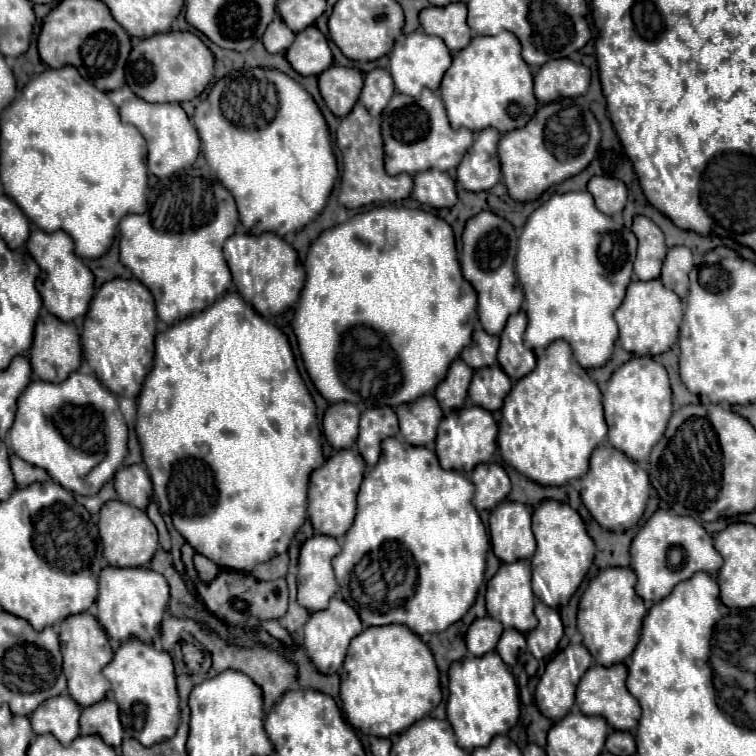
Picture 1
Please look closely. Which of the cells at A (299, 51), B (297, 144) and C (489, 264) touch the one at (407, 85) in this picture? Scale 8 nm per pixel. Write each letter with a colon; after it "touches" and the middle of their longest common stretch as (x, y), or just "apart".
A: apart
B: apart
C: apart

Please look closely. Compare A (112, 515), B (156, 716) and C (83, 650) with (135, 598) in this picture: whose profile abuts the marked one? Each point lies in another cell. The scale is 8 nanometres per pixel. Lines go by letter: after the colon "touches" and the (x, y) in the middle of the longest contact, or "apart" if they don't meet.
A: touches (122, 567)
B: touches (137, 638)
C: touches (102, 628)

